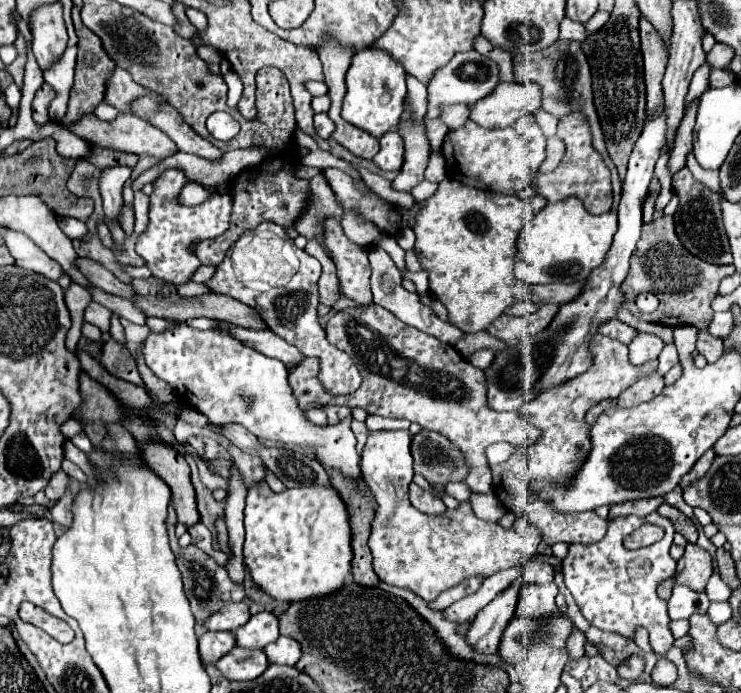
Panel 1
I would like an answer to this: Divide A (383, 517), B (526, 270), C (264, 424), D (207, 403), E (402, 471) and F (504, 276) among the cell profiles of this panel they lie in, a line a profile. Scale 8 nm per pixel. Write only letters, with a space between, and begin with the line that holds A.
A E
B
C D
F

